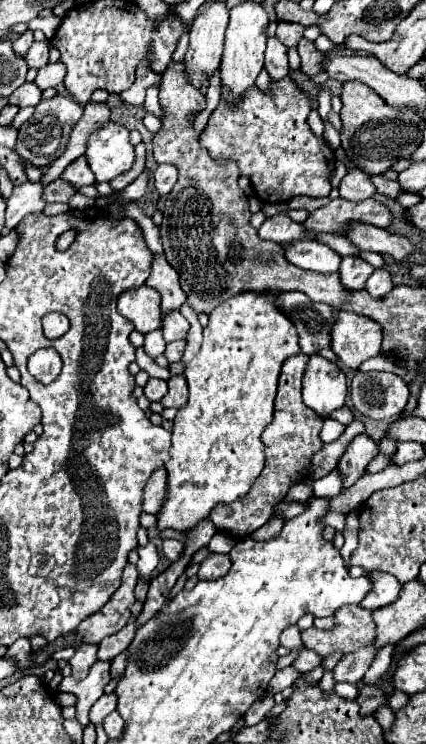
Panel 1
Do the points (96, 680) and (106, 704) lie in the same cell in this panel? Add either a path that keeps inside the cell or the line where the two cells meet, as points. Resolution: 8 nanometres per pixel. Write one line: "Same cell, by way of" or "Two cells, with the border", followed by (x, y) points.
Two cells, with the border (90, 722), (88, 718), (89, 711), (91, 710), (91, 707), (95, 704), (95, 701), (98, 701), (104, 694)

